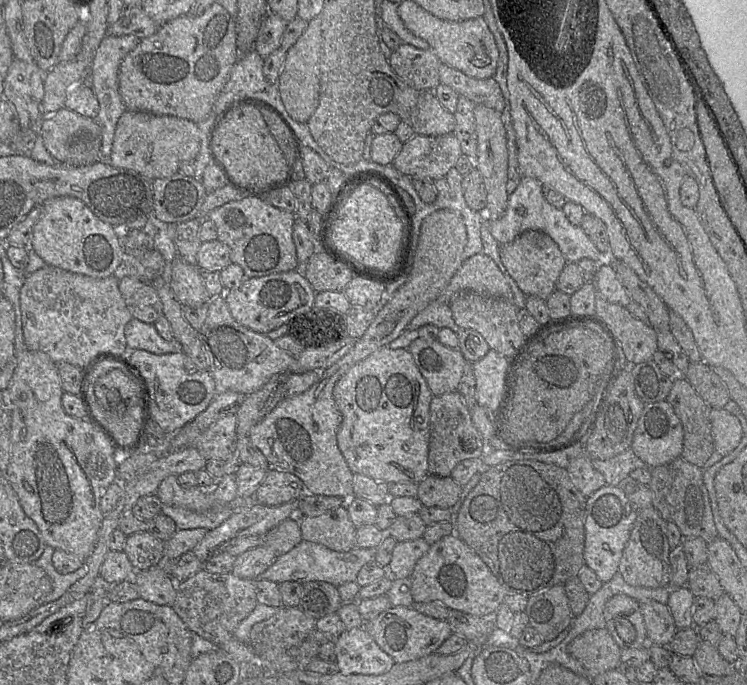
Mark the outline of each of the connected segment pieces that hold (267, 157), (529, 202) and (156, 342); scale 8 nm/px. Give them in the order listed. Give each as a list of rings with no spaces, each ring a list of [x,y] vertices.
[[[250,98],[234,103],[217,124],[213,150],[232,179],[241,186],[255,188],[281,180],[286,175],[287,161],[260,113],[260,106]]]
[[[522,177],[517,189],[509,195],[504,215],[499,219],[489,220],[489,226],[493,237],[500,245],[512,242],[525,231],[535,230],[548,234],[556,242],[567,263],[577,263],[581,259],[588,258],[600,264],[607,258],[580,226],[569,222],[562,209],[557,209],[547,202],[543,185],[535,178]]]
[[[134,317],[126,324],[124,332],[129,351],[140,349],[154,354],[182,351],[182,345],[177,340],[165,340],[158,334],[154,324]]]

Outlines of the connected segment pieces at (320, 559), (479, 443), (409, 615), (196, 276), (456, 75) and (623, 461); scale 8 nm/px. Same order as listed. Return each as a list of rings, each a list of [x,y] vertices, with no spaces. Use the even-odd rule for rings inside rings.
[[[303,540],[287,553],[278,556],[272,565],[258,576],[258,580],[268,580],[277,584],[286,581],[306,583],[324,581],[338,587],[354,582],[361,568],[368,562],[375,561],[377,548],[354,547],[347,552],[331,550],[322,544]]]
[[[455,391],[434,396],[430,406],[429,475],[449,477],[460,462],[466,459],[480,459],[487,450],[488,442],[484,442],[474,426],[471,411],[465,404],[462,395]]]
[[[415,606],[391,607],[374,620],[363,625],[377,645],[386,652],[396,664],[417,660],[435,653],[452,634],[446,620],[438,620],[419,612]]]
[[[177,255],[172,261],[170,288],[182,306],[199,307],[210,302],[204,281],[197,265]]]
[[[446,64],[441,65],[439,77],[440,83],[450,86],[475,105],[481,104],[498,112],[502,112],[505,108],[501,88],[494,77],[473,78]]]
[[[631,448],[610,459],[592,459],[592,466],[604,476],[606,483],[611,486],[620,486],[633,470],[648,467]]]

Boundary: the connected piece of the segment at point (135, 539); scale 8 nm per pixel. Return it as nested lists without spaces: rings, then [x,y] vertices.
[[[149,531],[127,536],[124,552],[136,571],[157,566],[165,556],[165,543]]]

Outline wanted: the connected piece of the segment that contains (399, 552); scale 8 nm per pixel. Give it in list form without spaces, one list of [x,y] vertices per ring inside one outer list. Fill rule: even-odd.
[[[424,538],[398,542],[394,548],[387,572],[392,578],[410,578],[417,562],[430,549]]]

